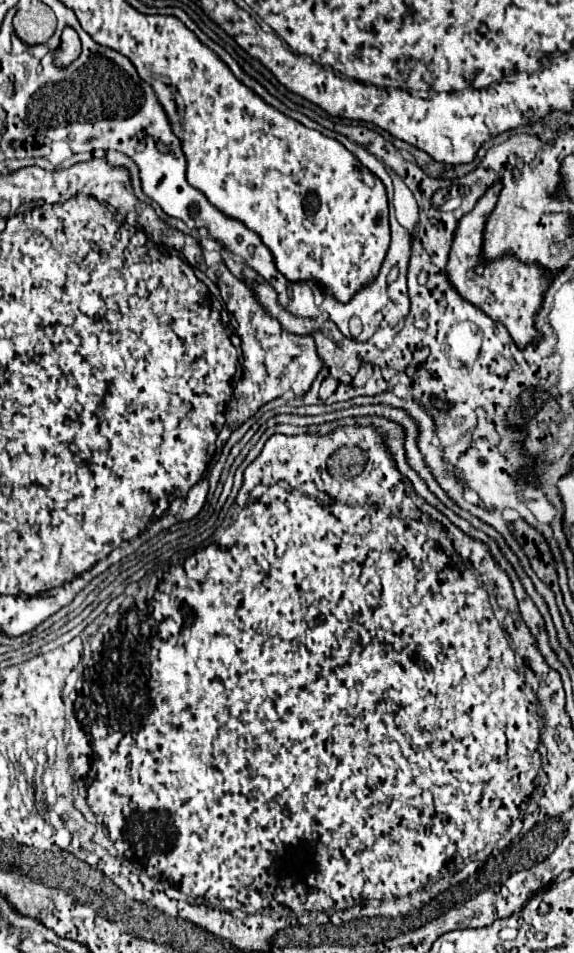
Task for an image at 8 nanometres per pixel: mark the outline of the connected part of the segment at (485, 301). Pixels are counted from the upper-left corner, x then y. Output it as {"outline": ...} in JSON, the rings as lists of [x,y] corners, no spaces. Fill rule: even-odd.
{"outline":[[[499,182],[491,186],[491,190],[479,198],[475,208],[459,220],[459,226],[453,234],[445,274],[463,300],[483,310],[491,320],[501,322],[509,330],[515,344],[523,350],[541,338],[541,332],[535,330],[535,316],[543,306],[543,294],[551,286],[551,280],[545,276],[541,266],[519,262],[519,258],[511,258],[511,254],[503,254],[503,258],[497,258],[495,262],[483,262],[483,230],[491,210],[495,210],[501,188],[503,186],[499,186]]]}

